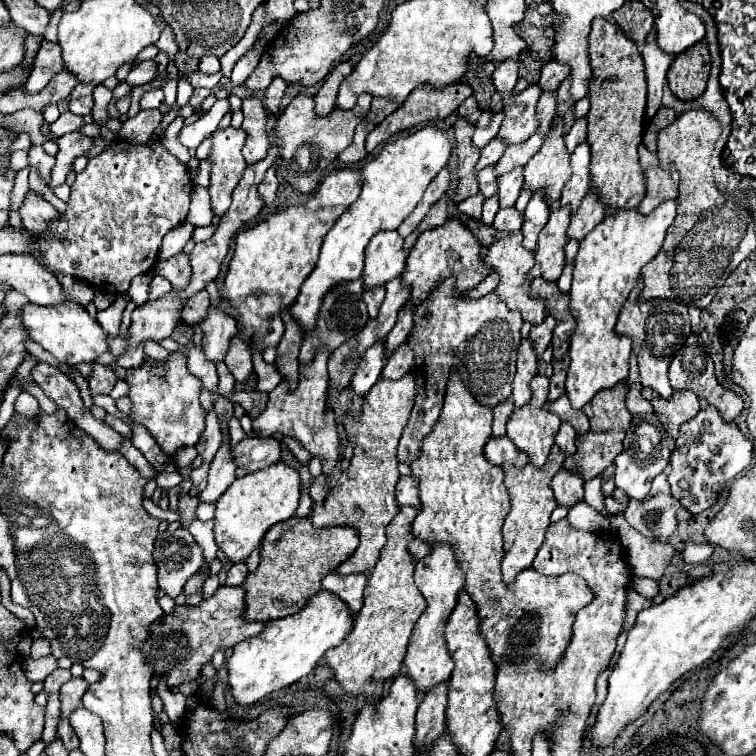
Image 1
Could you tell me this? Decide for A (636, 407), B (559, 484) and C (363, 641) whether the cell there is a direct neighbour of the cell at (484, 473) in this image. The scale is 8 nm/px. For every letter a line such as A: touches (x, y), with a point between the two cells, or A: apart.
A: apart
B: apart
C: touches (411, 524)

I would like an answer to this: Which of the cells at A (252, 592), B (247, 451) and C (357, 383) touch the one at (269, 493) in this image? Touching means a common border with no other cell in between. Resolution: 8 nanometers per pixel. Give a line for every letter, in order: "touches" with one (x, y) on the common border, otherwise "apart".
A: touches (272, 526)
B: touches (265, 467)
C: apart

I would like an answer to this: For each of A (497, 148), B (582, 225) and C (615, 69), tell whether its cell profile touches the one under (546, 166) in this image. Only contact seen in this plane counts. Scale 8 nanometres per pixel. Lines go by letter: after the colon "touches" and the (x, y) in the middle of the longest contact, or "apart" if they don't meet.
A: apart
B: apart
C: apart

